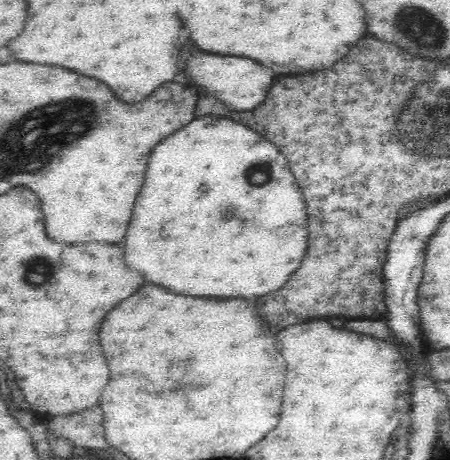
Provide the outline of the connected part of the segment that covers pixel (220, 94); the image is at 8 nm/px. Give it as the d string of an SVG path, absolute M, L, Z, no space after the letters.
M211 54L197 56L197 60L189 60L185 66L185 72L189 74L189 70L193 70L193 74L199 74L193 82L197 86L201 86L201 90L205 94L213 94L219 102L223 102L233 112L253 110L255 106L259 106L259 102L263 102L269 88L273 86L273 76L275 76L273 70L269 70L249 58L211 56Z

